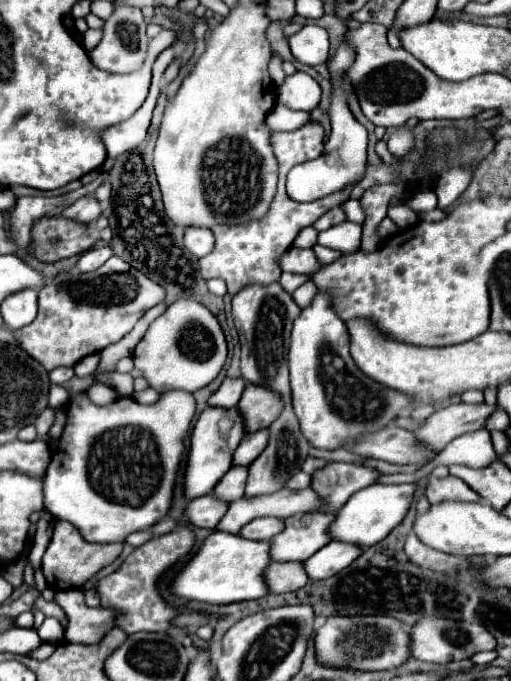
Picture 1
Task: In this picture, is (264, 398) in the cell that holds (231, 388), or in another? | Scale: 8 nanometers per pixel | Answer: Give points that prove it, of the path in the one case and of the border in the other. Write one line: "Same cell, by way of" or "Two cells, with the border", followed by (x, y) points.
Two cells, with the border (238, 406), (238, 403), (242, 398), (242, 393), (244, 392), (247, 383)

